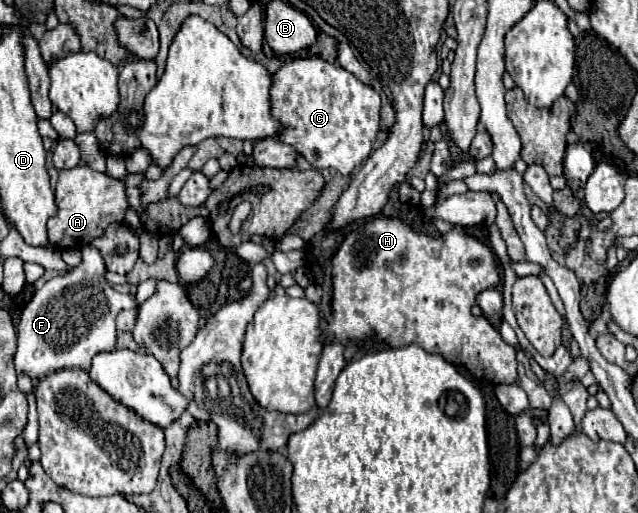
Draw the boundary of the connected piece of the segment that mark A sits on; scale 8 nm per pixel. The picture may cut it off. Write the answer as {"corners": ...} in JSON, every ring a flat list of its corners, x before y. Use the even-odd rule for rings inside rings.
{"corners":[[85,164,59,172,59,180,55,186,55,202,59,210,49,220,47,230,49,242,59,250,87,246,91,240,103,234,105,226,113,222,123,222,125,210,129,206,123,180,115,180,103,172,95,172]]}

